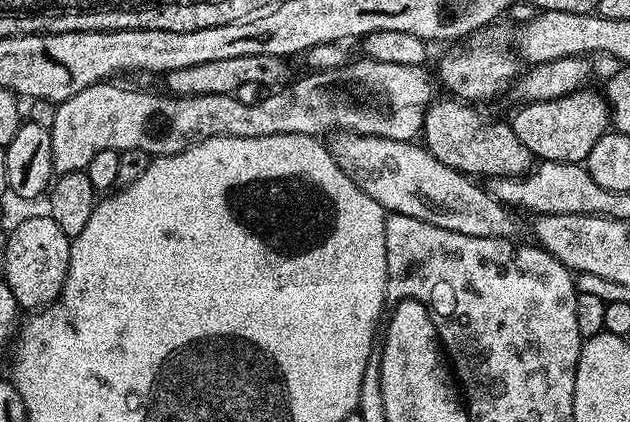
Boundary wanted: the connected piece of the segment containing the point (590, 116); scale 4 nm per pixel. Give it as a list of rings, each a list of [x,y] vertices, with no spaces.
[[[593,88],[575,90],[572,94],[562,96],[558,100],[545,102],[529,102],[521,105],[520,110],[510,124],[514,128],[514,136],[530,148],[530,152],[546,162],[579,162],[587,159],[590,148],[598,144],[602,135],[610,130],[610,107],[607,97]]]

